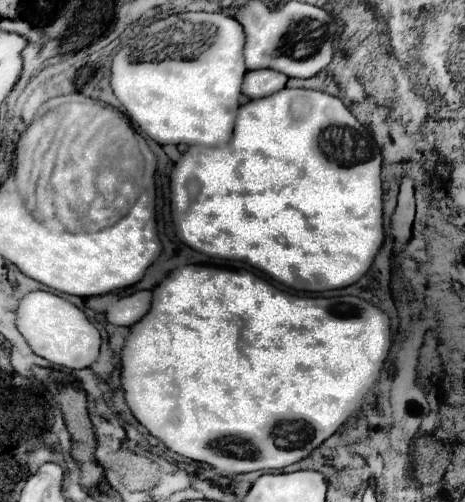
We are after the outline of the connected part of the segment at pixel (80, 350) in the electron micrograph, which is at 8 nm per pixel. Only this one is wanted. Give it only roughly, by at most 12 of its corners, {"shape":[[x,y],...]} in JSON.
{"shape":[[52,292],[26,294],[16,328],[34,354],[74,370],[100,332]]}

